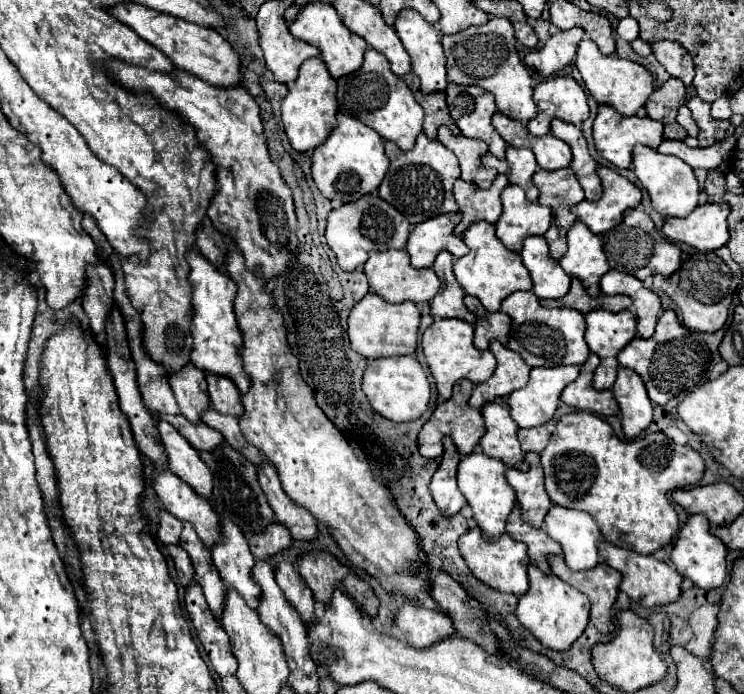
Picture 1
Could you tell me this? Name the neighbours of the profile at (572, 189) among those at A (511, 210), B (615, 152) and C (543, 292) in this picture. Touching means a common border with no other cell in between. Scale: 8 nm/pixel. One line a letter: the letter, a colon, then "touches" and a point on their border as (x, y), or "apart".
A: touches (552, 215)
B: apart
C: touches (548, 249)

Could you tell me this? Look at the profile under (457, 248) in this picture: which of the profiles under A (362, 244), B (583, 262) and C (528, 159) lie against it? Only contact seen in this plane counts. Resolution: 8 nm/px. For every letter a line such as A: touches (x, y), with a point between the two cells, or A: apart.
A: touches (408, 237)
B: apart
C: apart

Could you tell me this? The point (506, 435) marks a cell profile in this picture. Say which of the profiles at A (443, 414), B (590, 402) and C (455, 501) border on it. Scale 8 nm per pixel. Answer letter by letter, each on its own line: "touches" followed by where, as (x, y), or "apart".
A: touches (484, 428)
B: apart
C: apart

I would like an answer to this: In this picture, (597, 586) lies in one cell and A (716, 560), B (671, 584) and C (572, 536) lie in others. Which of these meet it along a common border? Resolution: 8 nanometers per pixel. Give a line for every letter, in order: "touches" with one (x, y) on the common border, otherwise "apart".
A: apart
B: touches (615, 570)
C: touches (578, 570)

